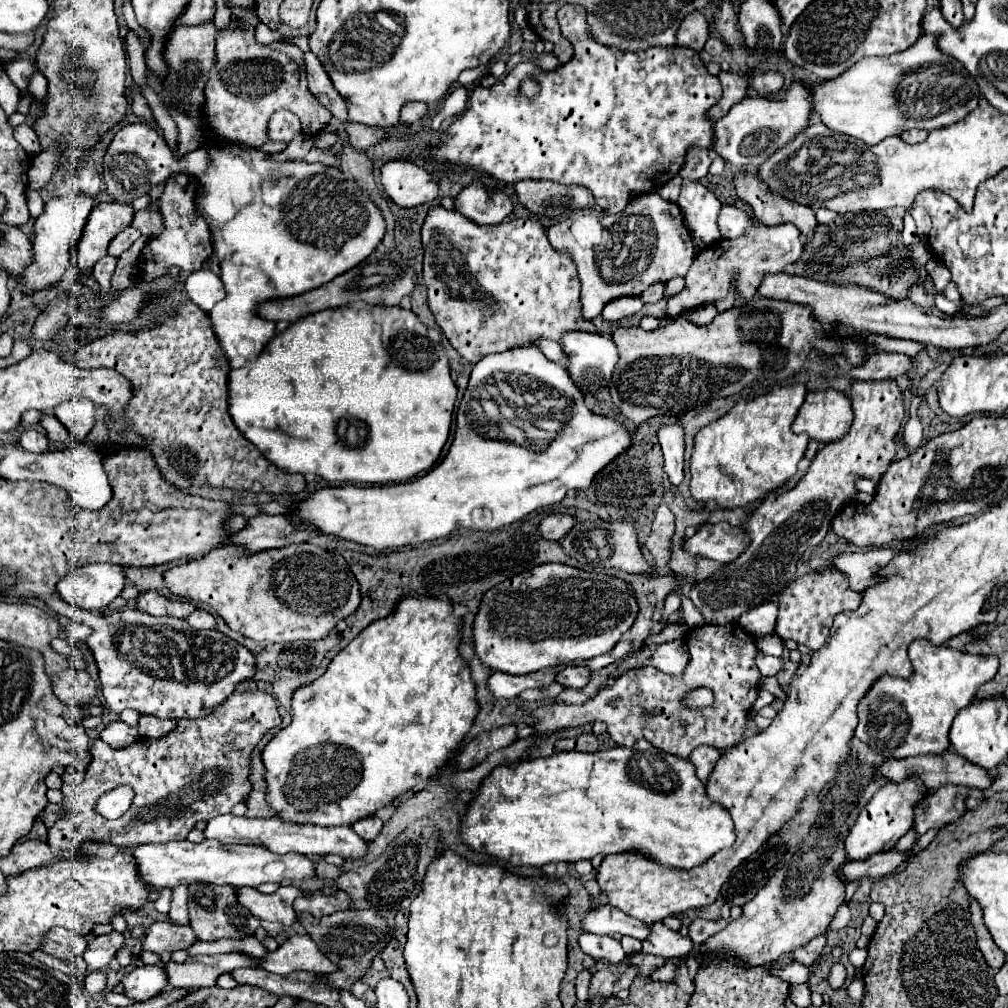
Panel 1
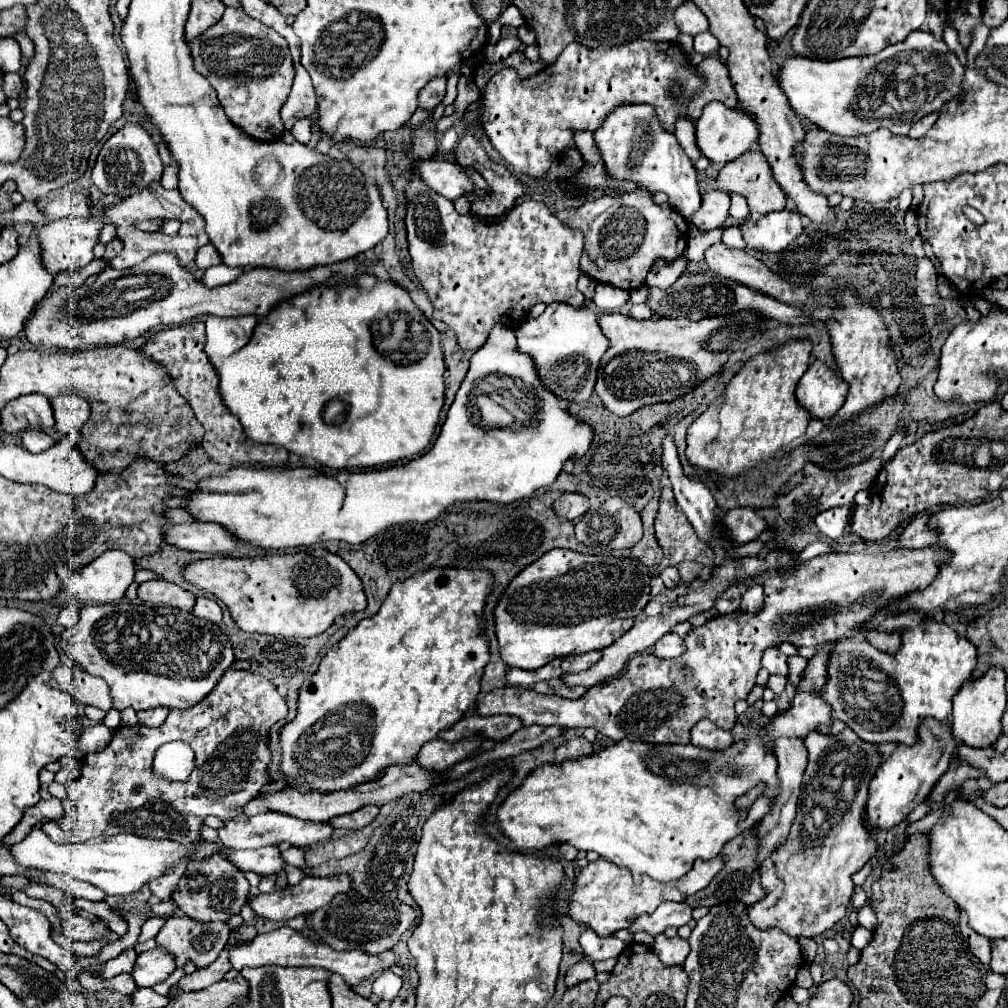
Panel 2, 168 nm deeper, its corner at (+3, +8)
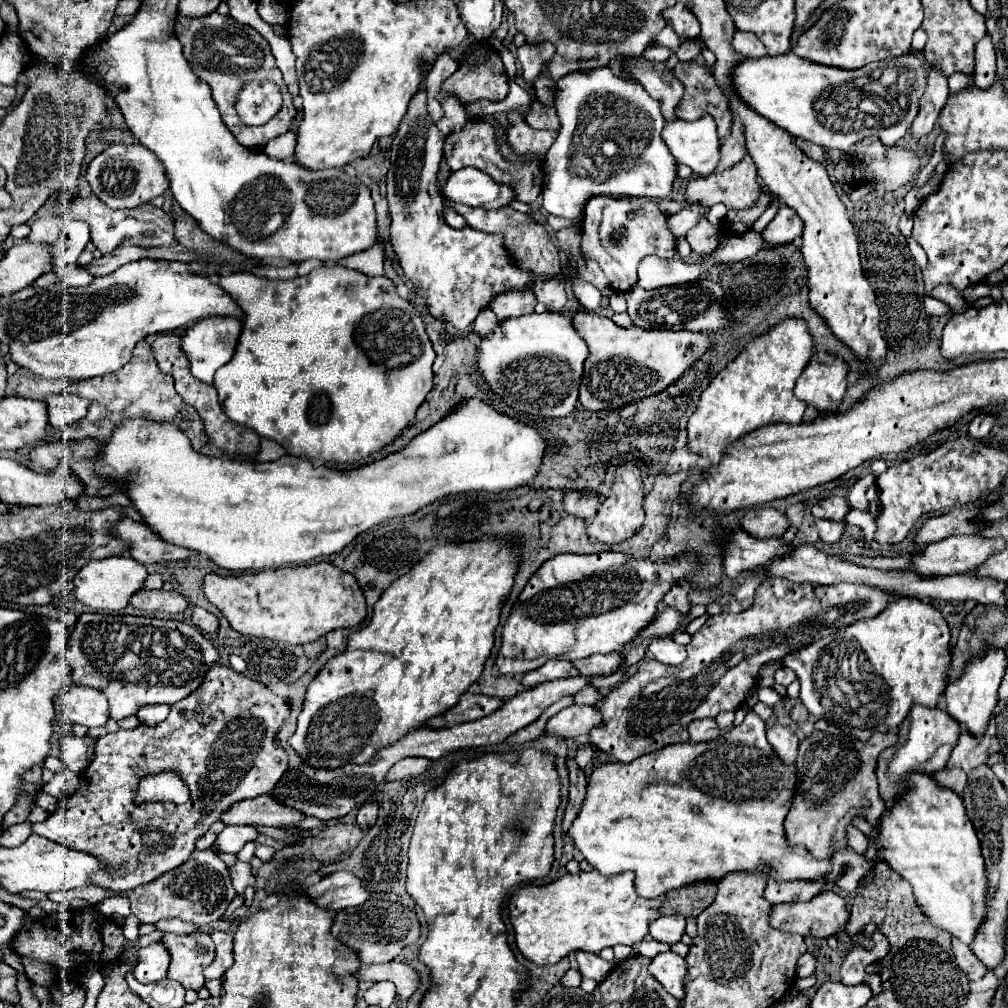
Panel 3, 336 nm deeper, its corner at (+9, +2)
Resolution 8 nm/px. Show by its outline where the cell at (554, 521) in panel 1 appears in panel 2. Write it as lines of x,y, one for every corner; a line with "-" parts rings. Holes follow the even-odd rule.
565,492
565,498
555,500
553,510
563,520
579,520
589,510
589,500
581,494

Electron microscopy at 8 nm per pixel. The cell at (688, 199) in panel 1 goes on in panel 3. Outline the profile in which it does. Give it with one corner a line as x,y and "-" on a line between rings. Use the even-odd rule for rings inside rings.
595,68
595,70
587,70
587,72
571,72
569,76
563,76
557,80
557,92
555,92
555,110
561,122
561,130
557,134
555,144
549,148
547,156
545,156
545,184
543,184
543,208
559,218
577,218
583,214
583,208
587,204
589,198
605,194
605,196
639,196
639,198
647,198
647,200
655,200
655,198
663,198
671,194
671,184
675,180
675,168
677,162
673,160
673,156
669,156
669,150
665,148
665,142
661,140
661,128
665,124
659,102
653,100
645,88
641,84
635,84
633,80
625,80
617,74
613,74
609,68

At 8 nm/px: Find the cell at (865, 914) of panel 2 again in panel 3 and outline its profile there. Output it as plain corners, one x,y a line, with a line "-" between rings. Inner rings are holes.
878,930
875,931
875,939
877,939
877,942
873,949
868,950
862,946
855,947
844,957
840,967
840,977
843,984
857,985
867,983
872,990
873,996
878,995
882,991
882,982
878,974
873,974
873,980
866,980
865,967
883,958
890,949
885,936

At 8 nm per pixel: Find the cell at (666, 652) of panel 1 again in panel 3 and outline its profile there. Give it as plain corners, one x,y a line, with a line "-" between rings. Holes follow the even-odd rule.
669,638
653,640
649,644
649,652
651,652
651,656
655,660
659,660
663,664
669,664
669,666
679,666
687,658
685,646
679,646
673,640
669,640

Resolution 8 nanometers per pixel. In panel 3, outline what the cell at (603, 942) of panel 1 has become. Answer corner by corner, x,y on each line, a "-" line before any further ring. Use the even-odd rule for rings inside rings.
577,952
577,962
579,962
579,972
585,978
593,978
595,982
605,980
605,976
611,972
613,964
599,958
597,954
587,954
587,952

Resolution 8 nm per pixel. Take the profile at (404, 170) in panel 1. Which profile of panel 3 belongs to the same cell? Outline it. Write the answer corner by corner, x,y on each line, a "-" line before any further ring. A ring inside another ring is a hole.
461,168
449,176
443,194
459,204
499,210
515,202
515,192
507,184
495,182
489,174
477,168

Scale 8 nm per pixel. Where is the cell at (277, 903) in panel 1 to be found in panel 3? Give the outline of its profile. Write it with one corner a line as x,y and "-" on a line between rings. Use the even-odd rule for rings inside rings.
333,872
325,876
319,884
309,886
309,896
319,906
331,910
345,910
369,900
369,892
365,890
363,882
351,872

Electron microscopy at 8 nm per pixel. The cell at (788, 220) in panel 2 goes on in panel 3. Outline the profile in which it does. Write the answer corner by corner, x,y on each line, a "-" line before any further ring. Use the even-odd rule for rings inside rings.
781,206
777,216
763,230
763,238
765,238
765,242
769,242
773,246
781,246
781,244
789,244
795,238
799,238
801,232
803,232
803,224
801,224
801,218
797,216
797,212
789,206

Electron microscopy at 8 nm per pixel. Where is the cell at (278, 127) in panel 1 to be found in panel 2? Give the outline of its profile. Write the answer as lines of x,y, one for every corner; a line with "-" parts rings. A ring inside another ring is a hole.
295,64
295,82
287,102
281,108
281,120
287,122
289,118
309,118
315,112
317,112
317,94
311,84
311,78
301,64

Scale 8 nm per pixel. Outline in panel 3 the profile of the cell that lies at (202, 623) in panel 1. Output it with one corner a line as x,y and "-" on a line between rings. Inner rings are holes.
193,608
191,620
193,620
193,624
195,624
201,632
205,632
205,634
213,634
213,632
217,632
217,628
219,628
217,616
211,614
211,612
207,612
205,608

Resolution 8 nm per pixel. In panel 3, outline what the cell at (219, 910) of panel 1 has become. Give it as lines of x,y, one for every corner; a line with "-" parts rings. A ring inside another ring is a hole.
207,848
201,852
195,850
185,864
161,874
161,878
153,880
151,884
137,886
135,890
111,892
111,890
89,886
89,888
79,888
79,890
69,890
69,892
53,892
49,894
49,899
65,904
67,900
81,898
89,904
99,904
99,900
113,898
113,896
127,896
131,902
131,912
139,918
141,924
157,924
159,920
179,918
185,922
193,922
195,926
205,926
205,924
219,920
225,914
229,902
235,896
235,890
233,890
229,872
227,872
227,864
217,854
213,854
213,850

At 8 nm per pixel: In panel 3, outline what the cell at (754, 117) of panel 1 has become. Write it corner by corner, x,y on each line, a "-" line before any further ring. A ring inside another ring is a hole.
703,116
697,122
665,122
661,138
677,164
689,166
695,176
715,172
719,162
719,138
709,116

